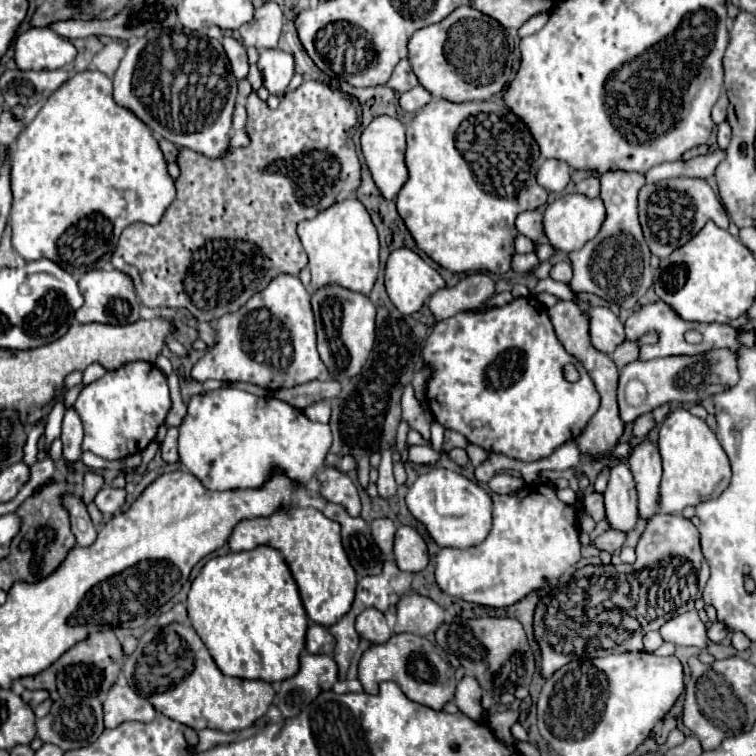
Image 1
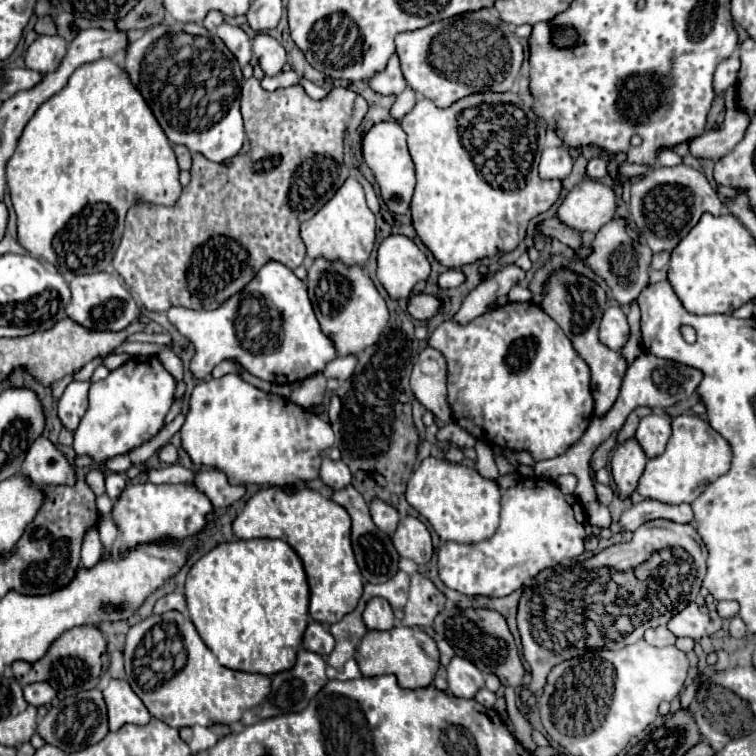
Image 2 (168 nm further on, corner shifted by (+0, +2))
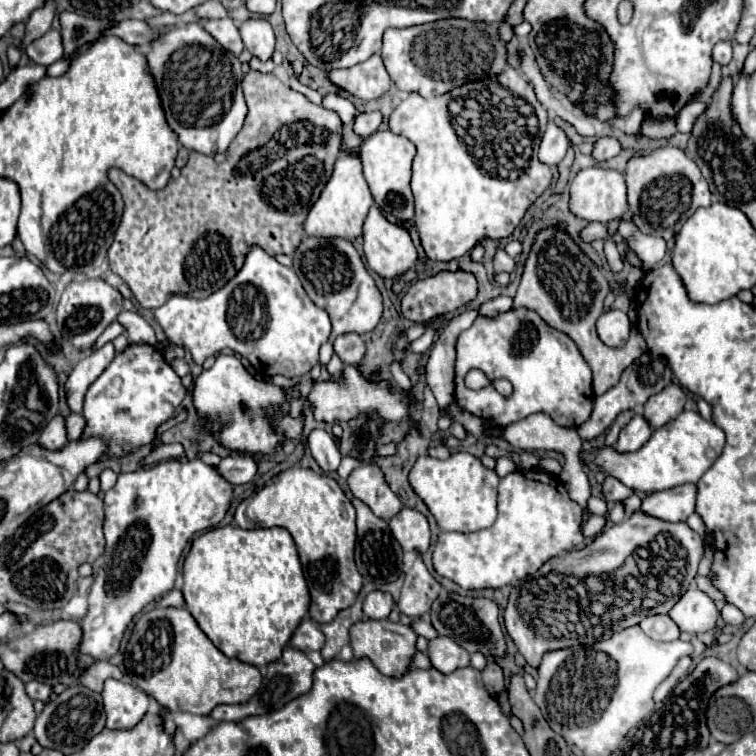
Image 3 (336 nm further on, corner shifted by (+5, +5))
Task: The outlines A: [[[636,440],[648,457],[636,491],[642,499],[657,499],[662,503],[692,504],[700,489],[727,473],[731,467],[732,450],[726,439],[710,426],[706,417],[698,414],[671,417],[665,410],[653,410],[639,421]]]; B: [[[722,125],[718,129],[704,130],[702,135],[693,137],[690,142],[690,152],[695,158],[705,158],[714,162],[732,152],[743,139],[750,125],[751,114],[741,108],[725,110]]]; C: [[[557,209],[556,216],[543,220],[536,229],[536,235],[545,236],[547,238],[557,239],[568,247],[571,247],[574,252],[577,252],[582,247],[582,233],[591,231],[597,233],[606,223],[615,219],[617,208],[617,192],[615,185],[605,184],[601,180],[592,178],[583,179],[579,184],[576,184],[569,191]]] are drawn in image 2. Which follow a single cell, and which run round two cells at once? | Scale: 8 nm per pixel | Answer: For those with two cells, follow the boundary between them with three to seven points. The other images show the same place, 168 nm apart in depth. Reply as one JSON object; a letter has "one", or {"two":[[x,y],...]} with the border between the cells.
{"A":{"two":[[673,417],[670,424],[671,432],[665,444],[665,449],[660,454],[648,458]]},"B":"one","C":{"two":[[555,217],[568,226],[582,232]]}}

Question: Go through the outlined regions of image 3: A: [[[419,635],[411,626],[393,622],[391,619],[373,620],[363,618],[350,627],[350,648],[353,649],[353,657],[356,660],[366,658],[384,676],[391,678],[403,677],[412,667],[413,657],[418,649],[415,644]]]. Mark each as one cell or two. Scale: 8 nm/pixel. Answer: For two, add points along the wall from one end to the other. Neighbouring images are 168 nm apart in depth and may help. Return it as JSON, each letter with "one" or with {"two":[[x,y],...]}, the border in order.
{"A":"one"}

